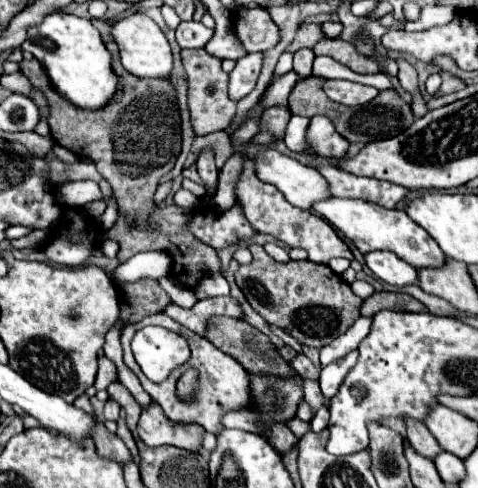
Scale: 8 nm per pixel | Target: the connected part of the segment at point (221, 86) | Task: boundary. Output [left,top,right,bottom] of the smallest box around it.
[180,49,236,135]

